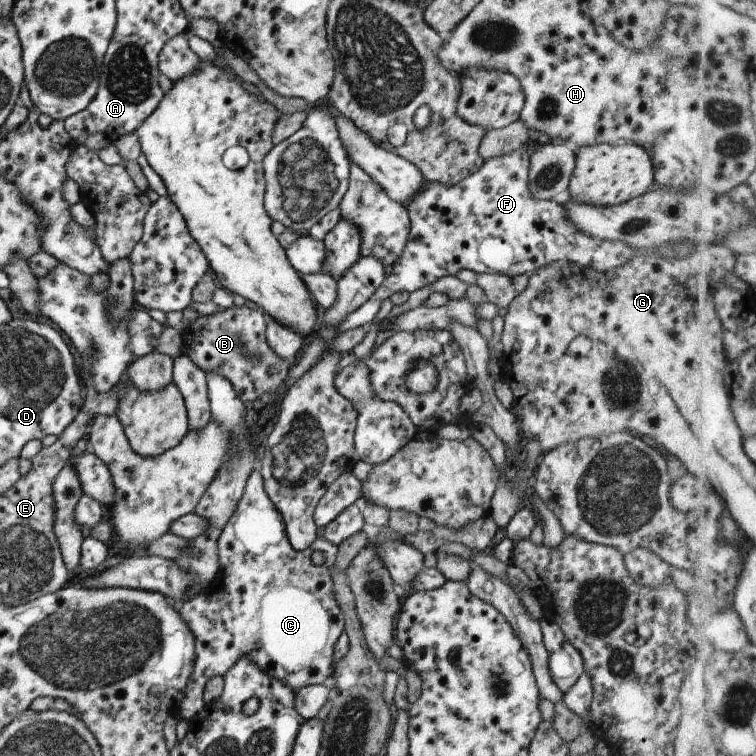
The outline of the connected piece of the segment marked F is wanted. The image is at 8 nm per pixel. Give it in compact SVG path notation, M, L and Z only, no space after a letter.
M520 147L510 154L496 156L485 160L482 168L463 178L454 186L444 186L440 182L426 182L412 201L406 204L411 229L408 244L400 256L400 260L388 269L386 280L381 287L360 307L352 312L344 322L336 328L338 332L363 327L370 324L379 312L382 302L392 298L395 292L414 292L428 287L439 278L456 275L460 270L472 270L477 274L503 274L504 276L520 276L531 274L535 269L548 266L551 262L564 260L580 266L590 266L598 272L610 272L629 262L636 250L622 241L594 239L580 232L574 222L566 218L564 204L550 200L536 200L528 190L529 174L528 148Z

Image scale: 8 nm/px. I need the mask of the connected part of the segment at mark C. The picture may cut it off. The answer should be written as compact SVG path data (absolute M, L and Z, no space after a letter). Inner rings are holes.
M258 467L254 468L252 474L248 477L246 486L239 500L238 504L238 528L236 528L238 546L218 546L218 556L220 570L216 578L212 580L212 584L207 586L207 588L202 592L202 594L196 595L194 598L187 600L178 609L182 620L187 622L190 632L195 638L195 659L192 676L190 676L187 684L183 688L184 698L182 698L179 706L179 717L181 719L186 719L191 721L194 716L196 716L205 705L203 700L204 688L208 684L208 680L212 680L214 676L224 676L242 656L246 656L248 660L253 660L254 664L258 665L258 668L262 669L262 672L266 672L268 676L274 677L274 680L281 680L282 684L289 685L295 691L298 691L302 687L310 685L324 685L331 684L332 672L334 671L334 652L335 644L338 638L345 633L345 618L338 602L335 598L333 590L333 580L330 576L330 569L335 566L335 558L337 554L337 546L334 546L331 542L326 540L322 533L320 533L320 538L318 536L315 541L308 546L308 548L298 551L292 548L289 540L287 539L287 534L285 530L285 524L283 522L283 516L281 512L274 506L274 503L270 500L270 497L266 494L264 490L264 483L262 476L260 476L260 471ZM314 552L320 552L322 554L322 564L314 564L312 562L312 556Z

